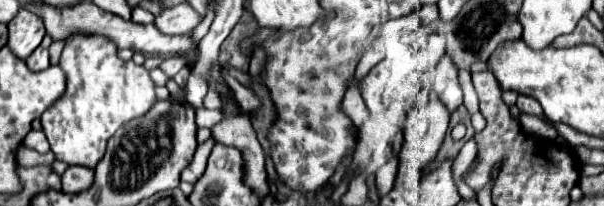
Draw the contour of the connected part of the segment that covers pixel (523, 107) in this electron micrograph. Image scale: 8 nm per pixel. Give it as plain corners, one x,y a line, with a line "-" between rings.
519,94
517,98
517,106
521,112
527,112
527,114
533,114
533,116
543,116
543,110
541,110
541,104
535,102
535,98
527,96
527,94

